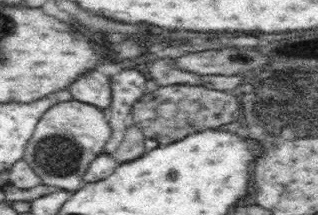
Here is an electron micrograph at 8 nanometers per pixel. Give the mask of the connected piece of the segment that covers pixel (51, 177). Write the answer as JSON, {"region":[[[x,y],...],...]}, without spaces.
{"region":[[[73,99],[56,104],[57,106],[47,110],[47,114],[43,114],[43,118],[39,120],[27,143],[24,159],[41,177],[43,185],[51,189],[75,192],[91,162],[104,154],[111,136],[111,123],[107,119],[106,109],[91,103]]]}

